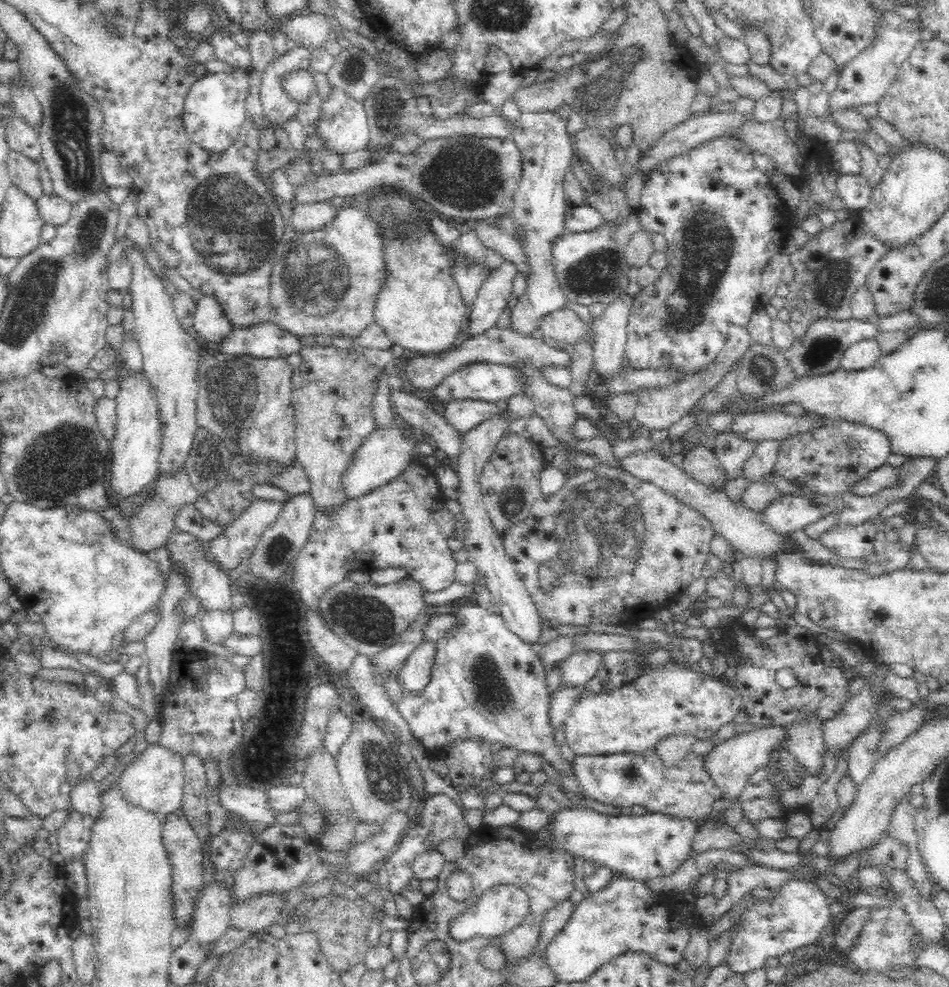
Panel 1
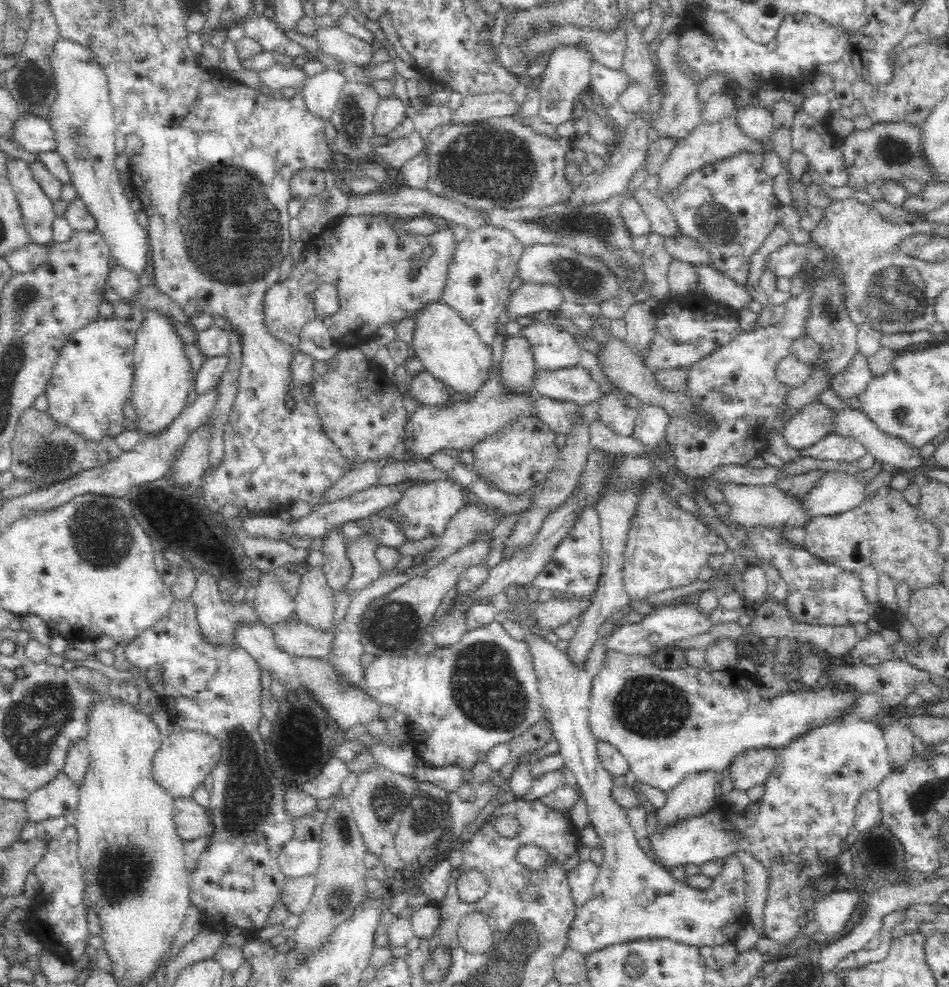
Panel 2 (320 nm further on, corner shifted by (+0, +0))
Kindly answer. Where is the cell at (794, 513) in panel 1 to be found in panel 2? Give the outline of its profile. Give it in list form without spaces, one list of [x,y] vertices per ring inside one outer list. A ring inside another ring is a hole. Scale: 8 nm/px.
[[[838,471],[823,473],[816,481],[816,484],[810,487],[810,490],[807,490],[806,494],[799,501],[801,510],[807,517],[805,523],[808,524],[810,520],[816,520],[826,516],[838,516],[850,509],[856,508],[864,500],[863,491],[864,485],[858,481],[855,475],[846,475],[846,473]]]

